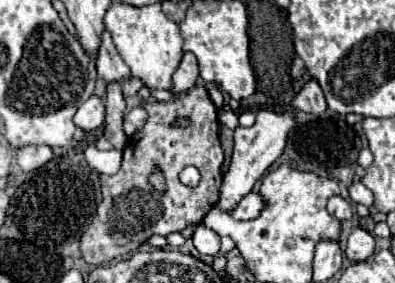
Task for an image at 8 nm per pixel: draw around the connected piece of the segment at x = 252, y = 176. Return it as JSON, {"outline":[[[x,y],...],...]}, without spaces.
{"outline":[[[259,111],[257,123],[253,127],[237,127],[233,133],[235,139],[235,151],[233,161],[229,167],[229,173],[223,175],[223,187],[219,195],[219,207],[225,211],[231,211],[239,205],[239,201],[251,193],[253,185],[267,173],[267,169],[281,157],[289,129],[293,127],[293,117],[289,113],[273,113],[273,111]]]}

